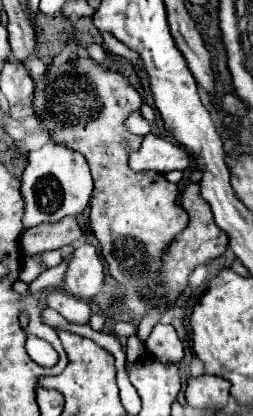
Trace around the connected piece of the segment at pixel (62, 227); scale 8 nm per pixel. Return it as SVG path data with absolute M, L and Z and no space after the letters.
M63 218L60 222L42 223L40 226L24 230L20 244L26 256L34 256L68 246L78 240L80 234L82 232L76 224L76 218Z

